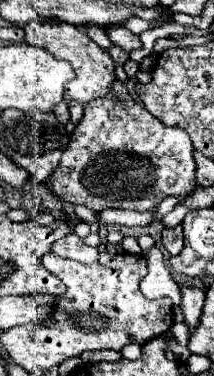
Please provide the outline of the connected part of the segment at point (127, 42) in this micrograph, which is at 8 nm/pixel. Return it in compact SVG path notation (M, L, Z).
M109 24L105 30L107 30L107 32L105 32L107 38L109 38L115 46L123 48L125 52L131 52L131 50L135 50L135 48L141 48L139 36L135 36L133 32L129 32L125 26L121 26L121 24Z

